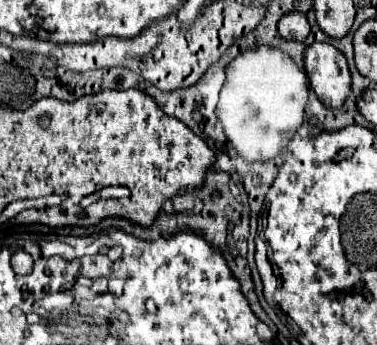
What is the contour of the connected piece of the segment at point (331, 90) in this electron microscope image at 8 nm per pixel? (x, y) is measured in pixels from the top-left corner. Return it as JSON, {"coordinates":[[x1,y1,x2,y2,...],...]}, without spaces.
{"coordinates":[[312,43,304,51,304,61,318,99,330,109,340,109,352,93,352,77,344,53,330,43]]}

